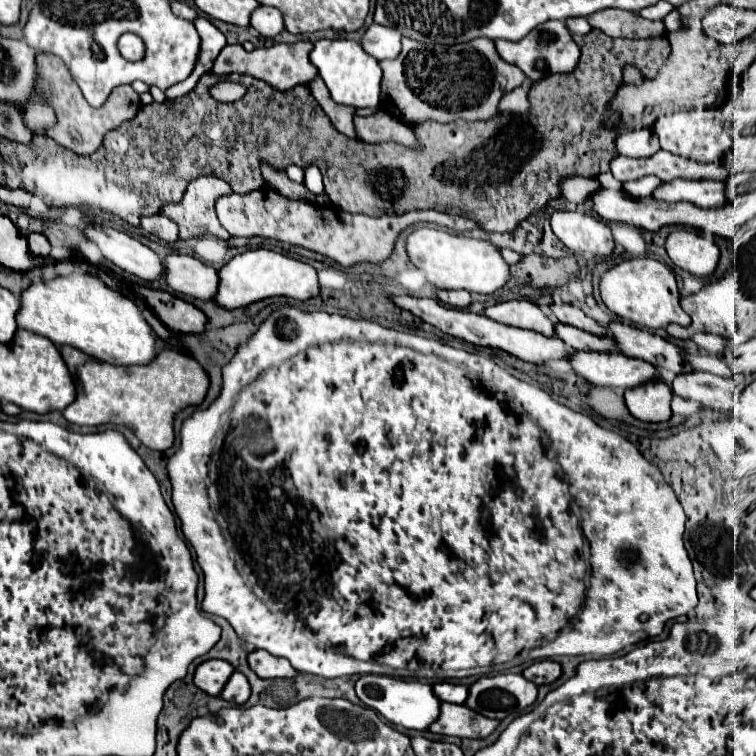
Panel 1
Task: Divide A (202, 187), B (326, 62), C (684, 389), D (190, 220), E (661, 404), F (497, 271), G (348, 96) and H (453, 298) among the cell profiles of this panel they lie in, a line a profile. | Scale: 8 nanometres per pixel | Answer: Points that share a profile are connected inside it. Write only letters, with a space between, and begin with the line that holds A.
A D
B G
C
E
F
H

